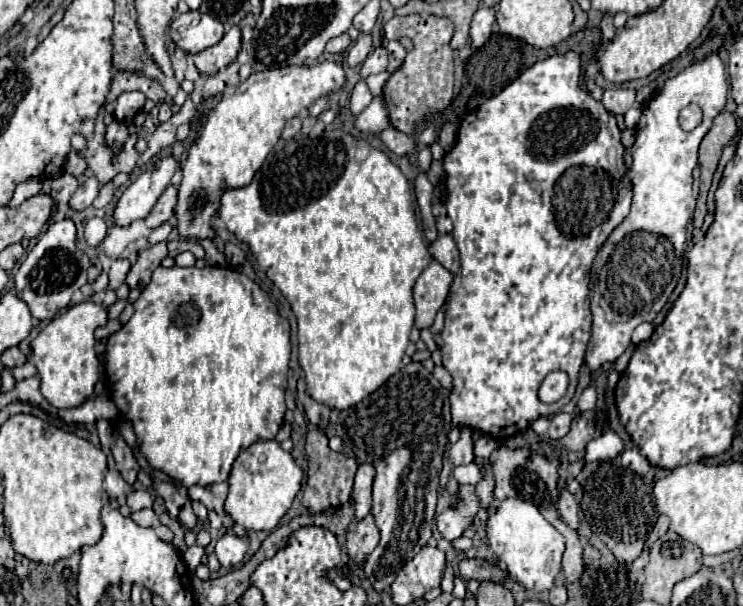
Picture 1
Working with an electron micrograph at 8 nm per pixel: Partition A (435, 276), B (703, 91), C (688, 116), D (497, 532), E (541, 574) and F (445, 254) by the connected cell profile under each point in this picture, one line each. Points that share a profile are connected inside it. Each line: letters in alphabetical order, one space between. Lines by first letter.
A
B
C
D E
F

